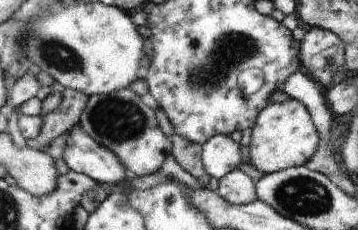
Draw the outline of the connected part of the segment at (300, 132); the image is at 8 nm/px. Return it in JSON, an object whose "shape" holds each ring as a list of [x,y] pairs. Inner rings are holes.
{"shape":[[[293,98],[283,103],[273,102],[262,109],[257,117],[257,123],[252,128],[249,164],[263,175],[290,167],[305,166],[317,151],[317,145],[319,145],[319,133],[303,103]]]}

